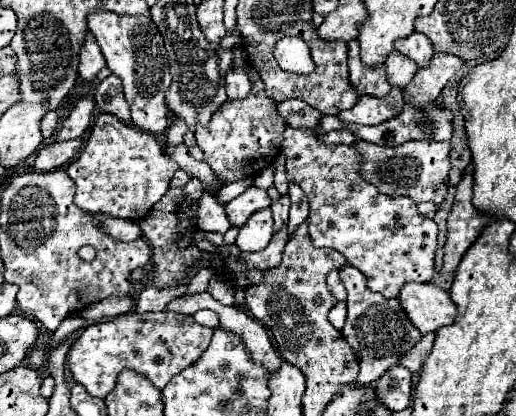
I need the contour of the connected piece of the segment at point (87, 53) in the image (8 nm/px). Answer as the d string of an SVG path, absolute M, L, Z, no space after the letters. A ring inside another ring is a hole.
M88 32L86 34L86 40L84 40L84 46L82 46L82 52L80 52L80 76L84 80L94 80L96 74L106 66L106 60L104 60L104 54L96 42L96 38Z

